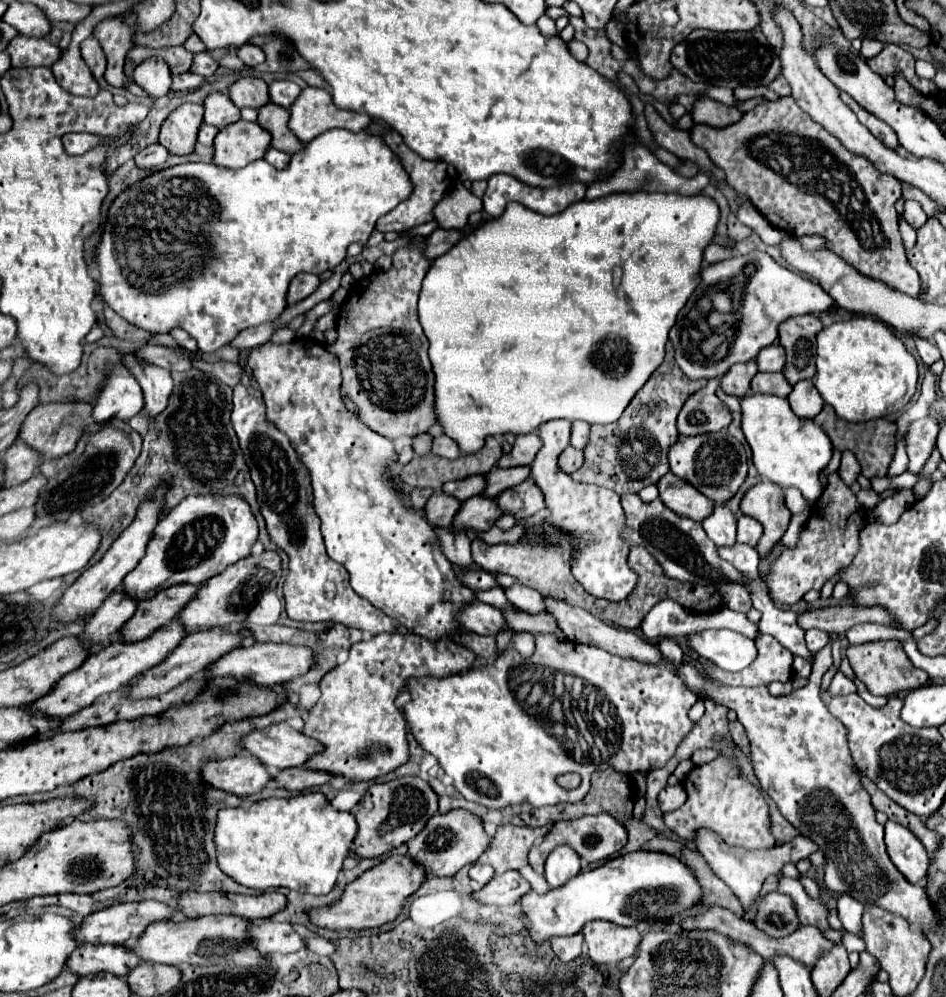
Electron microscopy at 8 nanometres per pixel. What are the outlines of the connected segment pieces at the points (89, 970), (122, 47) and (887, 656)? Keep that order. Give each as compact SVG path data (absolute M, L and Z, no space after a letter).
M80 945L66 959L66 969L78 977L96 975L96 973L112 973L118 977L126 977L140 959L130 955L130 949L120 945Z
M122 15L108 17L94 29L94 37L100 41L108 59L104 79L114 87L124 89L124 81L128 81L130 77L124 75L122 67L126 53L130 51L130 47L134 47L134 43L130 43L130 27L122 23Z
M878 641L864 645L850 645L846 649L846 657L856 677L868 687L872 695L894 695L900 691L912 691L924 687L928 683L928 675L922 669L916 669L908 655L904 653L900 641Z

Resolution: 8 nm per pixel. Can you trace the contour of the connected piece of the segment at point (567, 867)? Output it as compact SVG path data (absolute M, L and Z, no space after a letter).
M556 847L546 859L546 881L550 889L562 887L580 873L580 857L572 847Z

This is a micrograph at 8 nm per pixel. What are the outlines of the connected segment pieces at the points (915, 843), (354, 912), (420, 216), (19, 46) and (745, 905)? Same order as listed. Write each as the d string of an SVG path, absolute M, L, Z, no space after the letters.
M890 819L886 821L884 829L886 829L884 841L888 847L888 855L896 865L896 869L910 883L918 883L920 879L924 879L928 873L930 859L920 839L910 829L902 827L900 823L892 823Z
M392 855L374 865L372 869L364 871L358 879L346 885L342 897L328 905L328 907L318 907L308 911L310 923L324 927L324 929L350 929L350 931L360 931L360 929L370 929L370 927L380 927L384 923L390 923L396 919L396 915L402 911L404 901L422 885L424 881L424 871L414 863L408 855Z
M370 123L366 127L366 131L374 133L374 135L380 135L384 139L384 143L400 157L400 161L402 161L402 165L408 171L410 181L412 181L412 193L410 193L410 197L406 201L402 201L396 209L392 209L386 215L382 215L378 219L378 223L376 223L376 229L382 231L382 233L388 233L388 231L400 233L404 229L410 229L410 227L416 227L416 225L432 221L432 209L436 207L436 203L444 197L444 193L450 189L452 181L456 179L454 177L454 169L448 163L444 163L444 161L422 159L418 153L414 153L410 147L406 147L404 141L402 141L402 137L394 129L390 129L390 127L382 127L380 123Z
M18 33L8 45L8 53L12 57L14 69L50 67L58 59L60 49L52 45L48 39L36 39L36 37L26 37Z
M698 831L698 839L696 839L696 847L702 853L702 857L706 859L706 863L710 865L710 869L716 873L716 877L720 877L730 889L732 893L738 897L742 909L744 909L744 919L746 921L754 921L756 915L756 901L760 897L760 889L762 883L766 881L768 875L776 875L782 871L782 867L786 863L798 863L800 859L806 859L810 853L818 851L814 847L814 841L798 835L796 839L792 839L790 843L784 843L780 847L772 847L772 849L762 849L762 851L742 851L742 849L734 849L734 847L726 847L726 843L722 843L718 839L718 835L714 835L712 831Z

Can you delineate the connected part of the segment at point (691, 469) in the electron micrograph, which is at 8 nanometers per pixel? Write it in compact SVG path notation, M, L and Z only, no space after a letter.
M726 429L718 433L706 433L698 437L680 437L668 451L670 471L680 479L688 481L702 495L714 503L730 501L746 479L746 451L738 439L734 439Z

